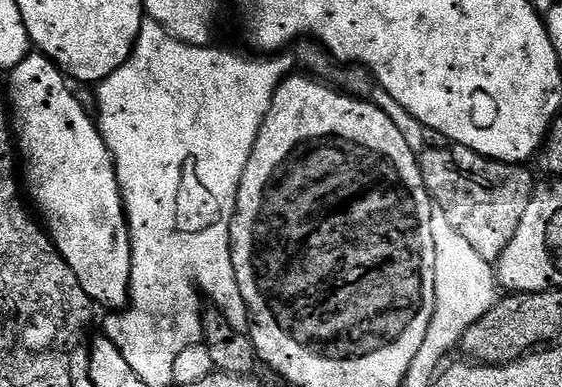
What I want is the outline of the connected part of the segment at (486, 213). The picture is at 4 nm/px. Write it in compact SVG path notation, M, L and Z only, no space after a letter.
M450 144L445 150L432 150L425 148L418 157L420 163L420 174L428 194L432 196L433 202L442 211L446 211L446 219L454 223L454 231L482 255L490 263L495 262L506 251L506 247L518 231L518 225L522 223L522 217L526 215L526 207L530 207L534 180L532 173L520 163L511 161L492 161L489 157L478 155L461 145Z

